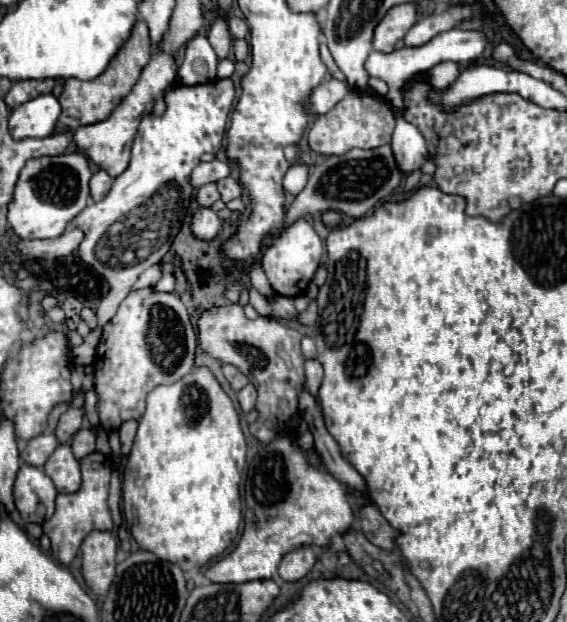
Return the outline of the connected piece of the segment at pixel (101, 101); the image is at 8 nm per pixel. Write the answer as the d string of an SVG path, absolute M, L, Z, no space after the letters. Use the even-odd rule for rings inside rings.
M144 20L136 22L136 28L132 28L132 36L128 38L128 44L124 44L124 48L120 48L120 52L116 52L116 56L110 60L108 68L94 80L82 82L78 78L68 78L60 100L62 112L60 112L60 122L70 128L76 130L80 126L86 124L96 124L100 120L106 120L110 116L110 112L122 102L122 98L134 88L136 80L140 78L142 68L148 64L148 60L152 58L152 46L150 46L150 38L148 38L148 26L144 24Z

